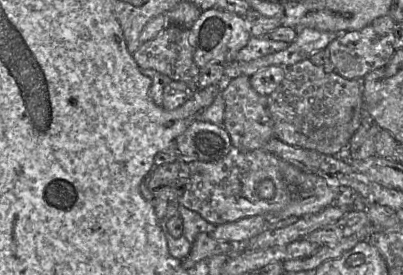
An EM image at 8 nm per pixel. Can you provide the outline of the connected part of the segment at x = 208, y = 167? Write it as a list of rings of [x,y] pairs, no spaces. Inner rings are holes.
[[[232,145],[229,153],[217,161],[187,161],[189,181],[186,190],[178,198],[177,204],[199,213],[205,220],[214,225],[234,222],[255,215],[265,216],[270,222],[278,222],[291,216],[298,218],[315,214],[332,205],[340,188],[331,186],[324,178],[313,173],[301,171],[291,163],[282,160],[267,150],[256,149],[243,152]],[[264,179],[271,179],[275,185],[275,196],[272,199],[260,199],[256,188]]]

